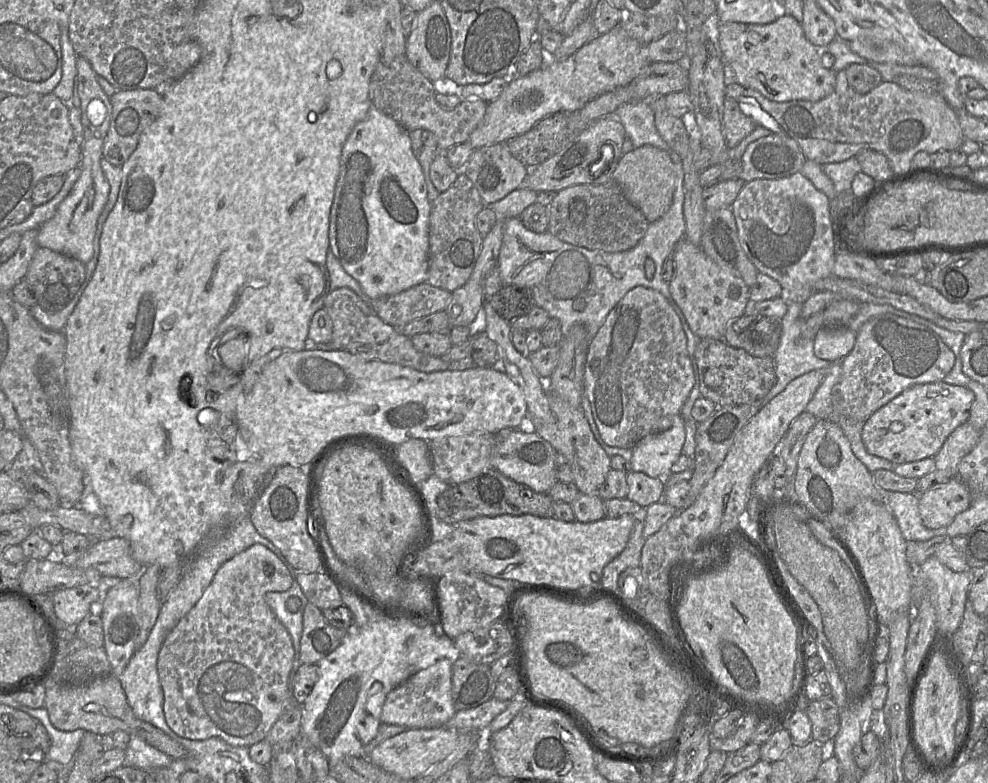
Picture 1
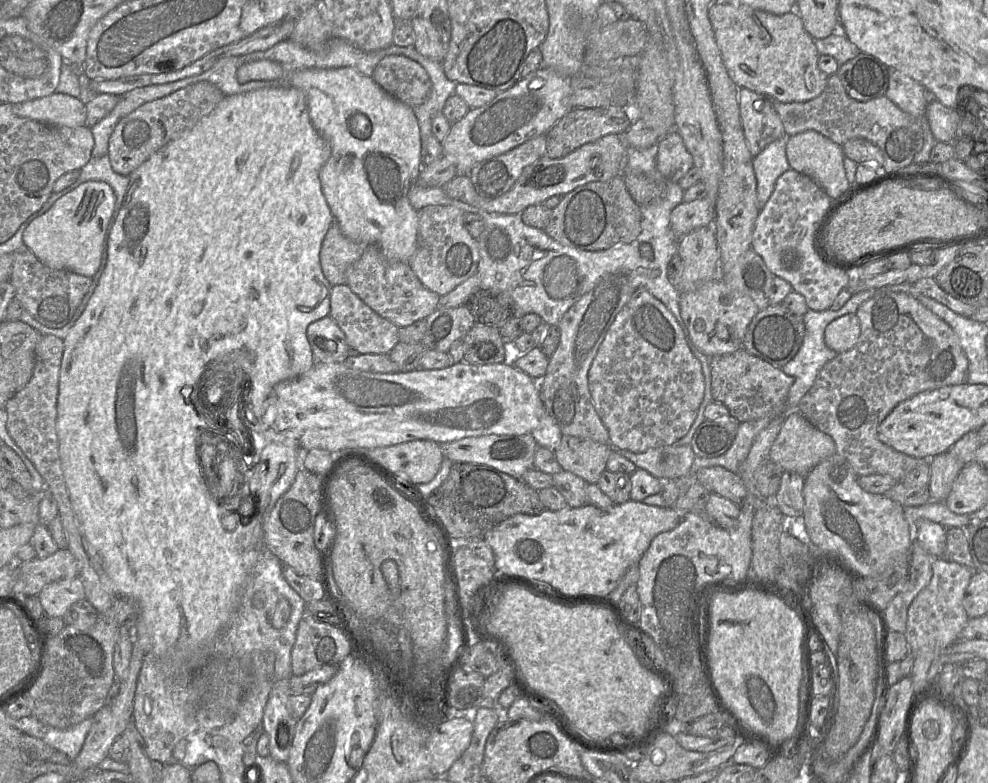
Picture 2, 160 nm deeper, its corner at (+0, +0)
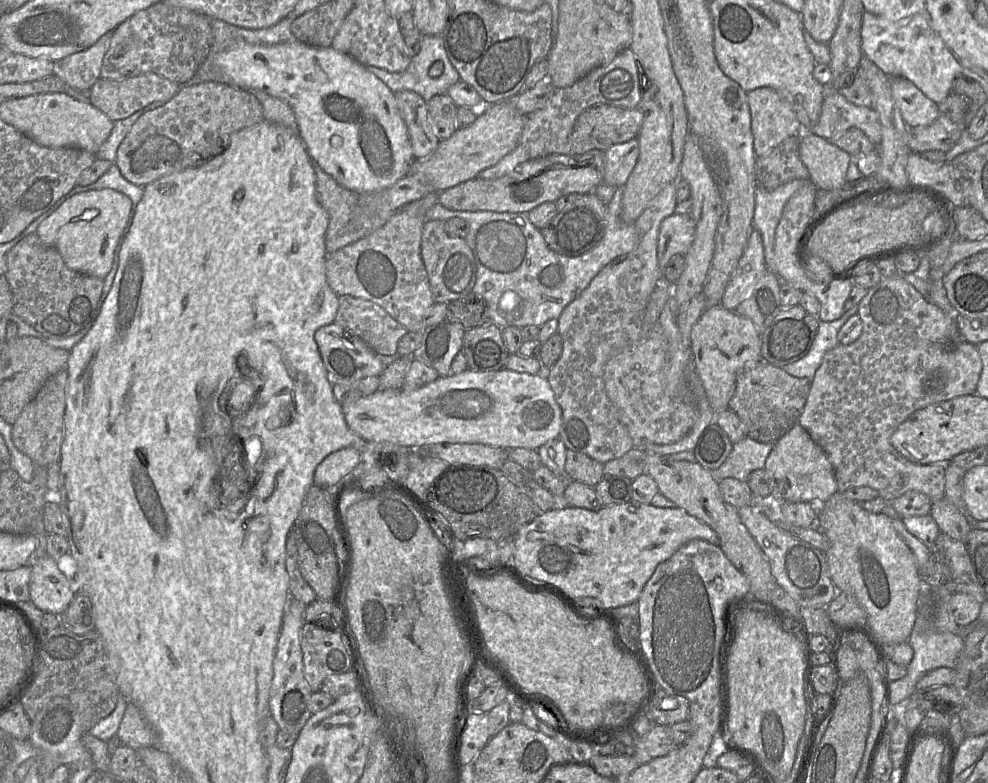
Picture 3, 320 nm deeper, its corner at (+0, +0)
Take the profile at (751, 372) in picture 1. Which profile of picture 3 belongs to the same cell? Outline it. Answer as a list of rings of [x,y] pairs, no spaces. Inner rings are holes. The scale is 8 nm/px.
[[[766,361],[745,367],[736,378],[735,392],[729,408],[742,421],[747,436],[760,443],[775,444],[795,424],[805,406],[811,382],[807,378],[789,375],[781,367]]]

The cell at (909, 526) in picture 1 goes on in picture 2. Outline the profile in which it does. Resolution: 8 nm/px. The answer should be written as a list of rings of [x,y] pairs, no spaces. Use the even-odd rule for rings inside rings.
[[[931,500],[921,506],[904,507],[903,512],[912,538],[917,538],[916,524],[919,520],[930,520],[940,524],[946,530],[951,528],[963,529],[971,525],[968,515],[955,514],[944,503],[936,503]]]

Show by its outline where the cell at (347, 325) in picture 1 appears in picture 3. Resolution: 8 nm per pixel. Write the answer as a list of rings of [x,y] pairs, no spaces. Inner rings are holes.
[[[341,295],[338,301],[339,308],[334,320],[336,324],[362,339],[378,355],[397,356],[398,342],[408,332],[404,326],[369,300]]]

